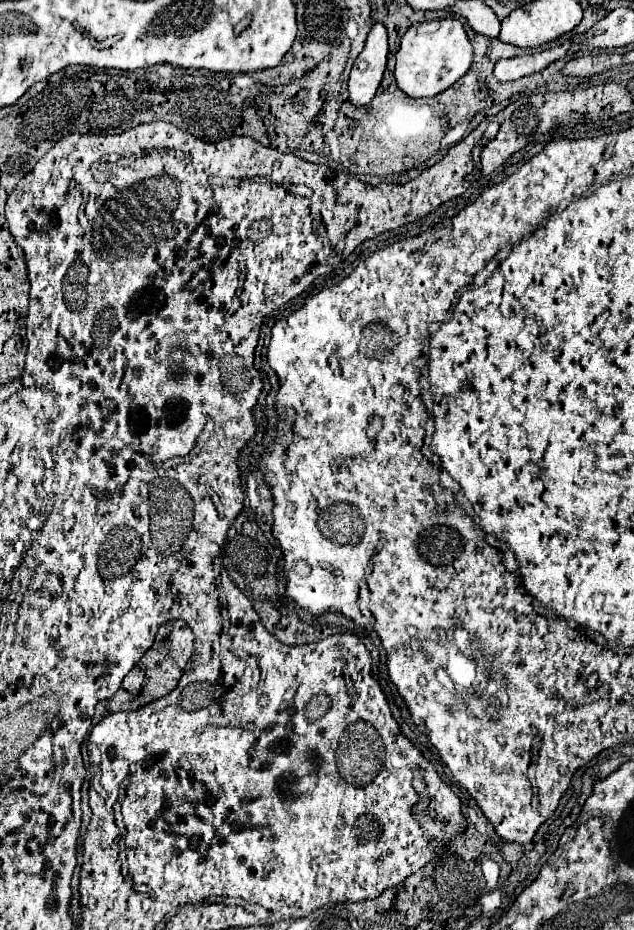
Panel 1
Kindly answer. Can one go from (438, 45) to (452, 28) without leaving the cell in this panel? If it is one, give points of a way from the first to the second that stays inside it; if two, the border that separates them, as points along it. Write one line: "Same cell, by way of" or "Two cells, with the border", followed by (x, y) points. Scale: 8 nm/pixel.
Same cell, by way of (449, 40)

